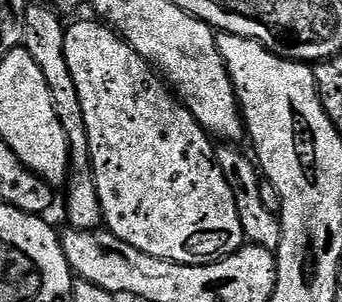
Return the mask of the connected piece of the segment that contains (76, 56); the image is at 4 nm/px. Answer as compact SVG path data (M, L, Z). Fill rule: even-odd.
M101 21L95 23L69 23L65 28L65 52L67 53L67 69L71 69L71 77L75 81L75 89L79 89L79 102L83 104L83 121L87 121L87 137L89 138L89 158L93 160L93 176L101 202L101 217L104 226L115 237L127 241L127 245L135 245L143 253L151 257L166 259L172 263L182 263L188 267L217 263L229 255L234 255L246 242L243 225L239 221L239 209L235 209L235 197L231 197L231 185L227 185L227 177L217 168L215 147L210 136L197 124L195 117L185 108L185 104L173 94L163 82L160 74L154 71L131 45L127 45L117 32Z

